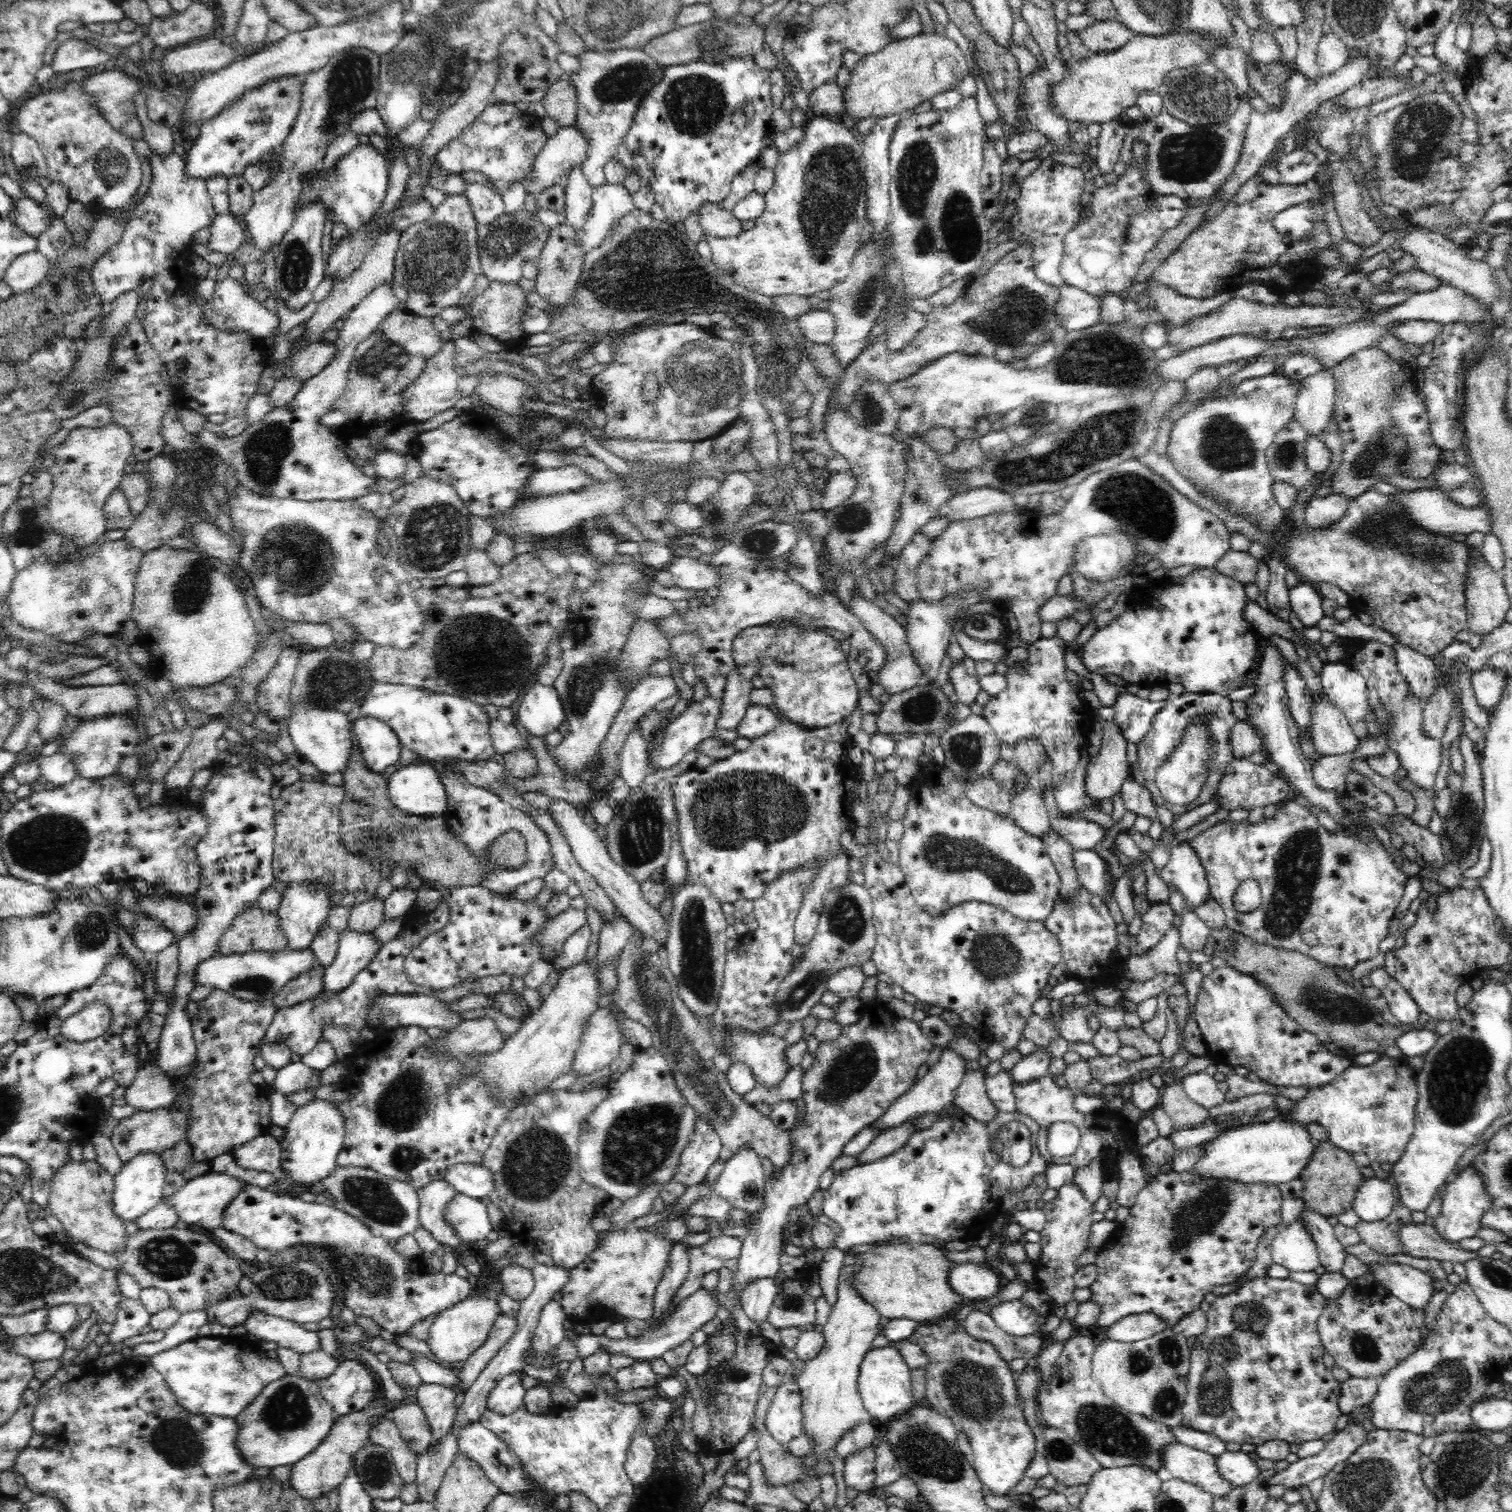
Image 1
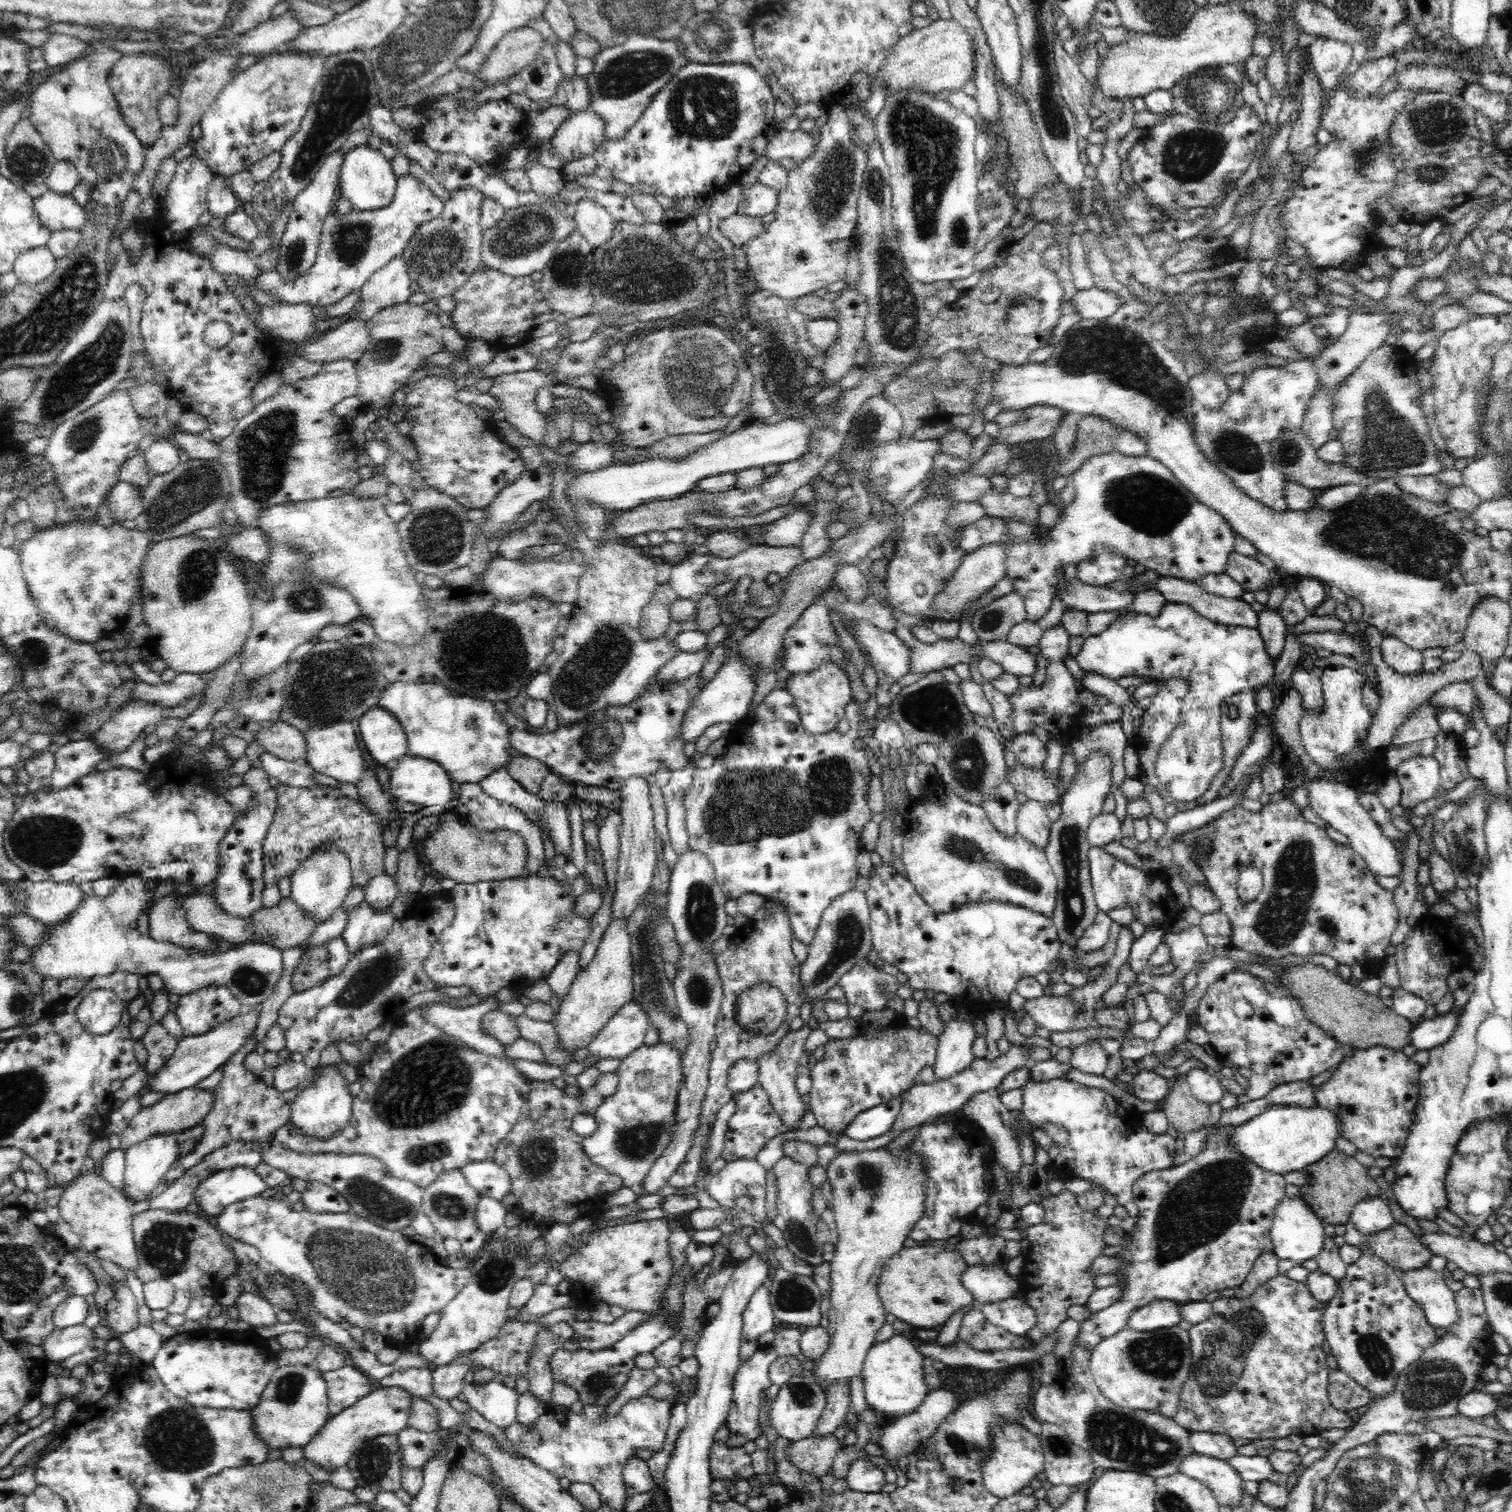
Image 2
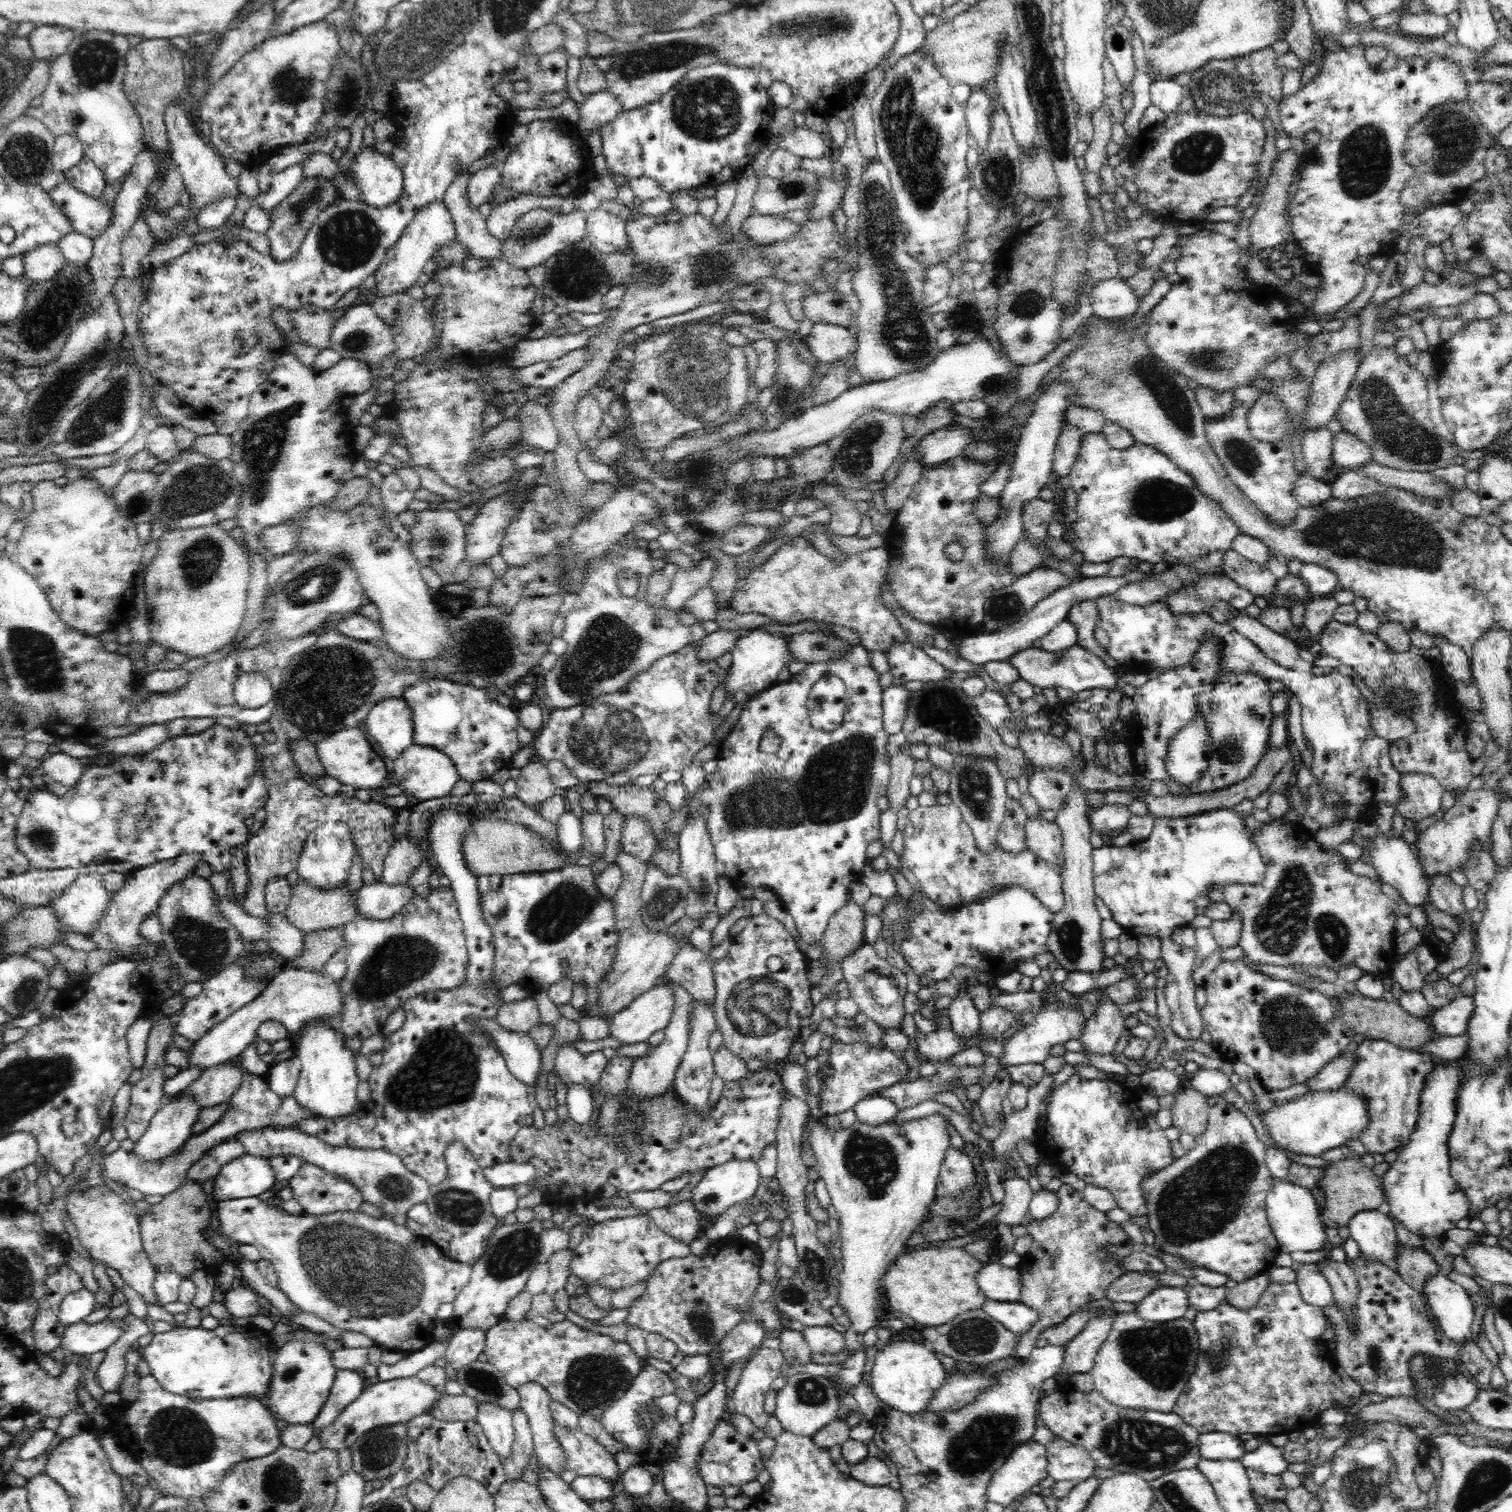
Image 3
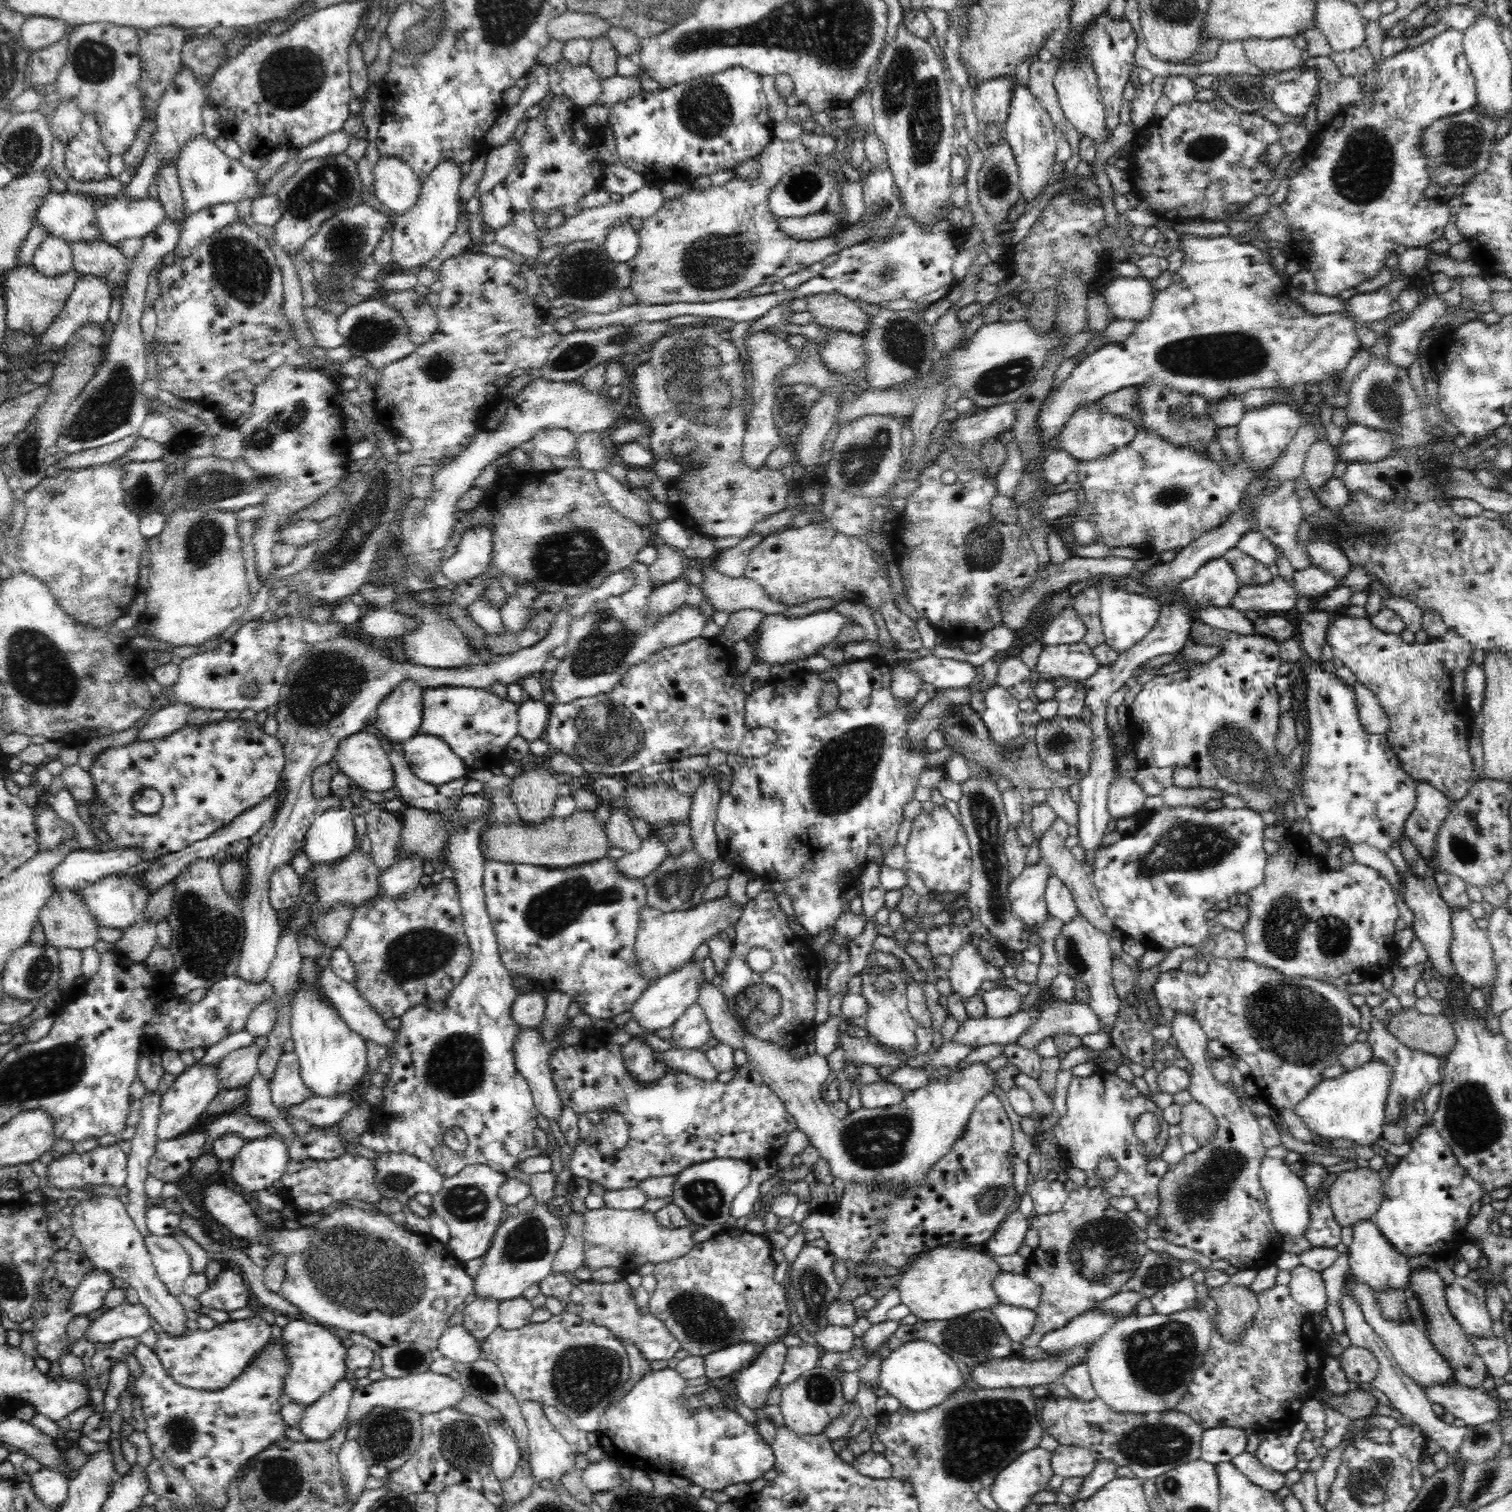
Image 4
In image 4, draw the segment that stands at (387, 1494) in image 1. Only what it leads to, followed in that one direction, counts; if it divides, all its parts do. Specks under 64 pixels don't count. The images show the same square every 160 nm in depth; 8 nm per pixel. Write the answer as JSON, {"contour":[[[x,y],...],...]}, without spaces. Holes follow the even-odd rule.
{"contour":[[[372,1408],[372,1412],[361,1424],[358,1440],[368,1467],[379,1465],[386,1467],[390,1472],[398,1471],[423,1442],[422,1415],[415,1410]]]}

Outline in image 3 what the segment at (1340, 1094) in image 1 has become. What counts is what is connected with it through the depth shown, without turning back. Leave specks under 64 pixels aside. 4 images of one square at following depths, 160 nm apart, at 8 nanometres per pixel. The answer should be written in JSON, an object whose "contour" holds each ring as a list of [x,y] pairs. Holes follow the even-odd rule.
{"contour":[[[1365,1039],[1354,1055],[1357,1062],[1344,1085],[1368,1101],[1368,1126],[1360,1132],[1358,1139],[1370,1154],[1398,1151],[1416,1130],[1420,1096],[1427,1077],[1437,1066],[1432,1053],[1400,1048],[1387,1040]]]}

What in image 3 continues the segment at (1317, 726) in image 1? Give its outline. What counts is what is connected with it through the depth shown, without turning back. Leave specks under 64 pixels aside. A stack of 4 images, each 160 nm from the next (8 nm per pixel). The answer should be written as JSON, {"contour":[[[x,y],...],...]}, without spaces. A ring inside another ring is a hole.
{"contour":[[[1242,611],[1234,615],[1226,624],[1260,647],[1260,650],[1274,662],[1293,671],[1312,670],[1313,664],[1300,657],[1297,642],[1274,632],[1248,613]]]}

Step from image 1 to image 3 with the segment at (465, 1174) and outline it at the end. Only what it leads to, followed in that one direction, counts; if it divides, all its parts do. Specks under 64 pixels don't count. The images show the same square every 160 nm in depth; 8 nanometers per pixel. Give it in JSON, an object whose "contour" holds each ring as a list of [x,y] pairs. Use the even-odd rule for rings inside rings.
{"contour":[[[514,1161],[504,1162],[502,1164],[482,1168],[482,1171],[484,1171],[484,1177],[492,1183],[494,1189],[528,1183],[540,1172],[530,1161],[525,1163],[517,1163]]]}

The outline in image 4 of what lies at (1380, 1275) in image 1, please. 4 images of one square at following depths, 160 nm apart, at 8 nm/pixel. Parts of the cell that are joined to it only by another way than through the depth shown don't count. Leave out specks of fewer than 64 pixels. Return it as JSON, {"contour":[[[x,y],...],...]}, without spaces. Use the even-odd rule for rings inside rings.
{"contour":[[[1456,1284],[1446,1286],[1444,1292],[1448,1309],[1452,1311],[1454,1319],[1458,1319],[1466,1334],[1478,1337],[1492,1335],[1492,1324],[1495,1320],[1486,1307],[1486,1300],[1482,1302],[1476,1295]]]}

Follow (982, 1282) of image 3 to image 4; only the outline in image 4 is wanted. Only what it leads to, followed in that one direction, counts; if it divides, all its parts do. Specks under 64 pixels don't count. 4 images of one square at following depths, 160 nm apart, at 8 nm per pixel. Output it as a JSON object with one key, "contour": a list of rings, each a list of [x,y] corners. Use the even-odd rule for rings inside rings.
{"contour":[[[1000,1272],[992,1280],[992,1287],[994,1287],[1000,1303],[1028,1310],[1035,1310],[1040,1304],[1043,1292],[1042,1287],[1034,1284],[1028,1275],[1012,1274],[1011,1272]]]}

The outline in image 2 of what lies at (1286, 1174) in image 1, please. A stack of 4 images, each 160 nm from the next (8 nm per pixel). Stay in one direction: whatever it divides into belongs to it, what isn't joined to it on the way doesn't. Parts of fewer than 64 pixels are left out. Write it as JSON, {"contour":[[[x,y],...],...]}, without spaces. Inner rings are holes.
{"contour":[[[1272,1105],[1249,1121],[1234,1127],[1228,1139],[1230,1139],[1234,1151],[1238,1151],[1246,1159],[1252,1160],[1252,1163],[1260,1166],[1264,1171],[1283,1177],[1289,1172],[1305,1169],[1309,1164],[1324,1158],[1328,1152],[1336,1149],[1336,1138],[1338,1137],[1340,1137],[1340,1117],[1334,1111],[1324,1109],[1320,1105],[1309,1107]]]}

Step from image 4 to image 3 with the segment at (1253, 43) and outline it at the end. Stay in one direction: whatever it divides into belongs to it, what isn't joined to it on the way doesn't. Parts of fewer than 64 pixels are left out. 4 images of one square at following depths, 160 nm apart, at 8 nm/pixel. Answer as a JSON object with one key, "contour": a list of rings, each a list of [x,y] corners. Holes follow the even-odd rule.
{"contour":[[[1271,46],[1263,50],[1256,50],[1249,55],[1250,65],[1255,74],[1255,83],[1252,83],[1254,91],[1258,94],[1266,93],[1272,96],[1276,101],[1282,100],[1282,70],[1276,67],[1278,54],[1274,52]]]}

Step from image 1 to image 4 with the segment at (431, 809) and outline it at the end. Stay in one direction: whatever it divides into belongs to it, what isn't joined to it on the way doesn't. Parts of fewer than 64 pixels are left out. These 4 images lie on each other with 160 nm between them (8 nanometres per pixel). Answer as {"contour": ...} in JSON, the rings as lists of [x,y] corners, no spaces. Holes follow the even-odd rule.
{"contour":[[[419,733],[403,743],[410,770],[420,781],[436,787],[467,777],[464,760],[438,736]]]}

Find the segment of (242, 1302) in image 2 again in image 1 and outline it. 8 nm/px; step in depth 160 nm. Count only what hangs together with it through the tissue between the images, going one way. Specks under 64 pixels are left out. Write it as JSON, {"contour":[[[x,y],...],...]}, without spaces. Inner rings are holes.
{"contour":[[[258,1311],[248,1317],[244,1325],[247,1334],[252,1334],[260,1340],[276,1342],[280,1349],[292,1348],[300,1354],[320,1349],[318,1333],[308,1331],[291,1320]]]}

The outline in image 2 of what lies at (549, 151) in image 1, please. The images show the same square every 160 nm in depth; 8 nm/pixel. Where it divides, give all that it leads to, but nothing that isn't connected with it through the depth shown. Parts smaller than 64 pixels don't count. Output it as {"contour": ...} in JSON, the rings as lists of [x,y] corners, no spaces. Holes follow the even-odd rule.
{"contour":[[[592,110],[578,111],[552,136],[552,151],[560,157],[562,166],[572,160],[592,155],[604,140],[605,121]]]}

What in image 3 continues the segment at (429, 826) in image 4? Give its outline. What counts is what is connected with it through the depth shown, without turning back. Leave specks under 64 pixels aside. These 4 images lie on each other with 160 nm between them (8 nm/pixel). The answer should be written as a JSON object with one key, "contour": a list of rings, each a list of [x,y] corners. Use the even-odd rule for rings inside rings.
{"contour":[[[408,833],[404,834],[401,839],[395,840],[391,846],[384,861],[382,874],[378,876],[378,881],[388,885],[397,885],[406,883],[408,878],[414,874],[414,871],[422,862],[429,861],[429,841],[408,841]]]}

